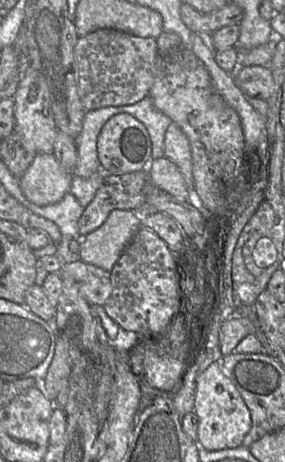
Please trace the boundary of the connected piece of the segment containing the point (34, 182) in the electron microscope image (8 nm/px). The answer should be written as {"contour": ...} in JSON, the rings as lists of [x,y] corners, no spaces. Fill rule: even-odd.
{"contour":[[[39,153],[19,180],[27,200],[47,206],[69,193],[72,178],[73,174],[59,164],[53,153]]]}

